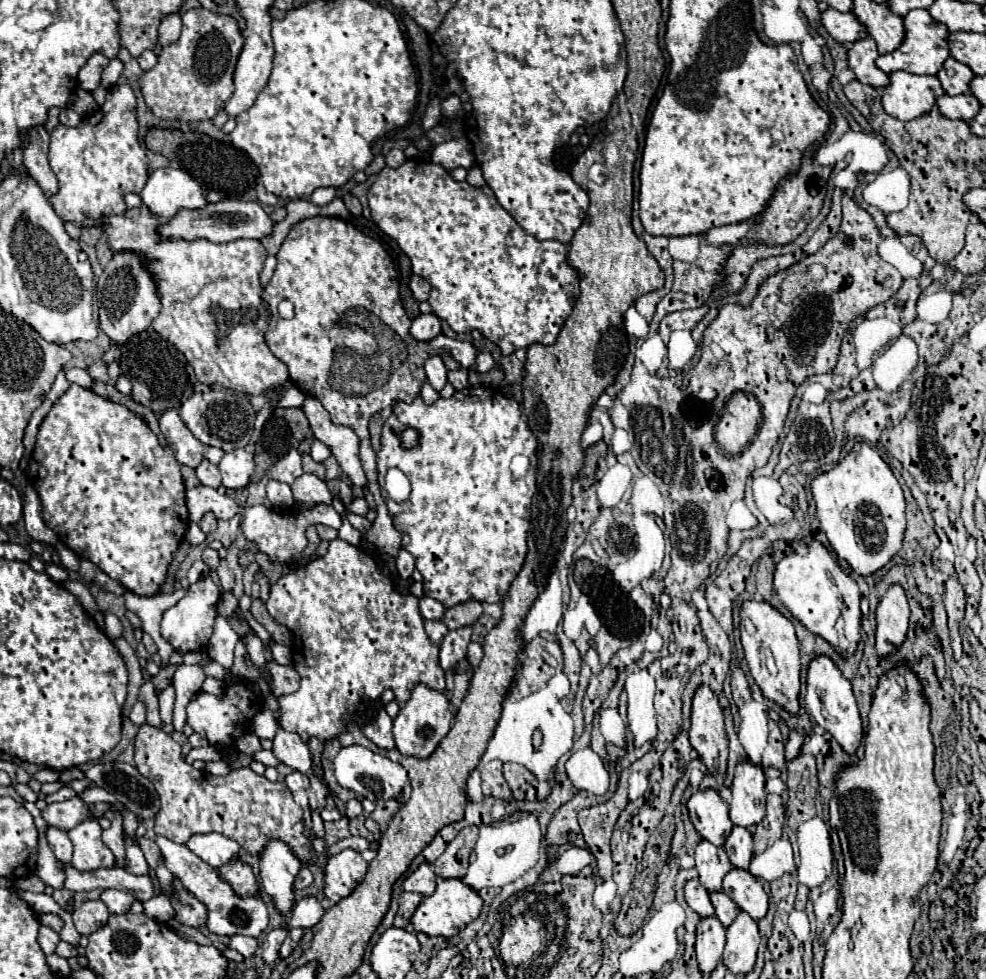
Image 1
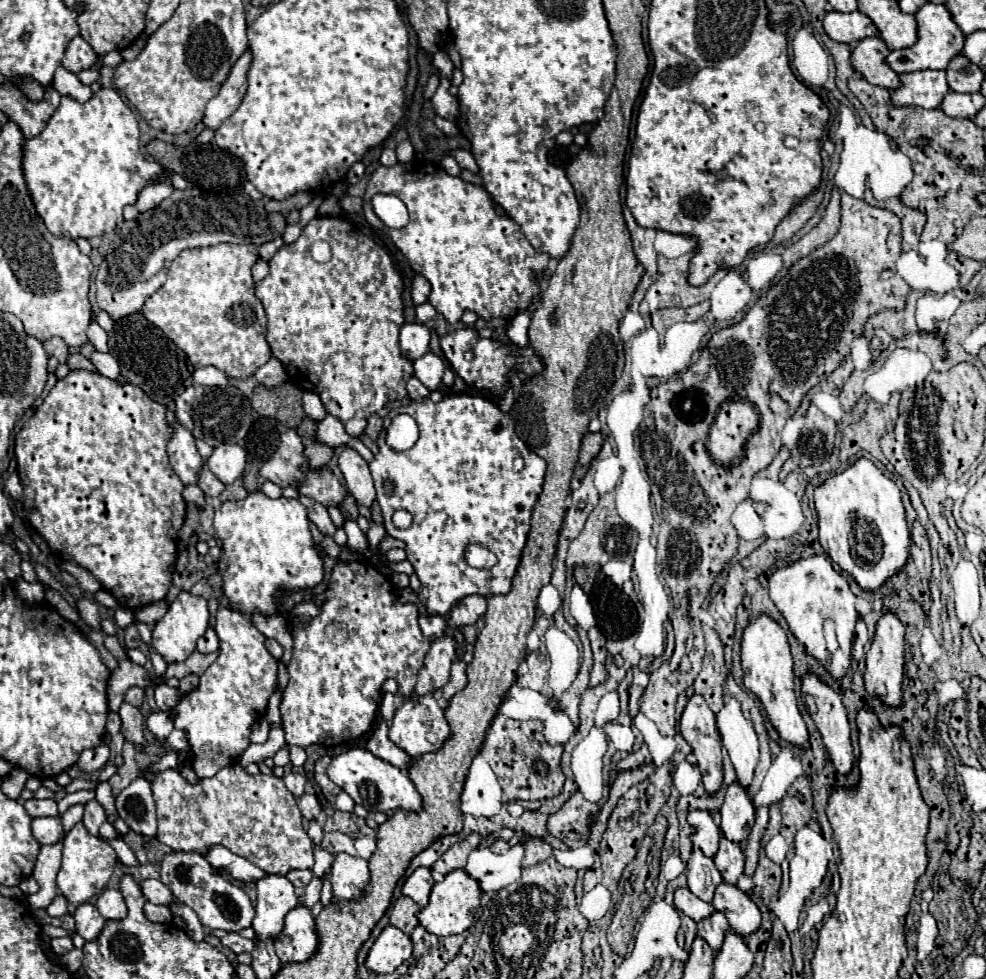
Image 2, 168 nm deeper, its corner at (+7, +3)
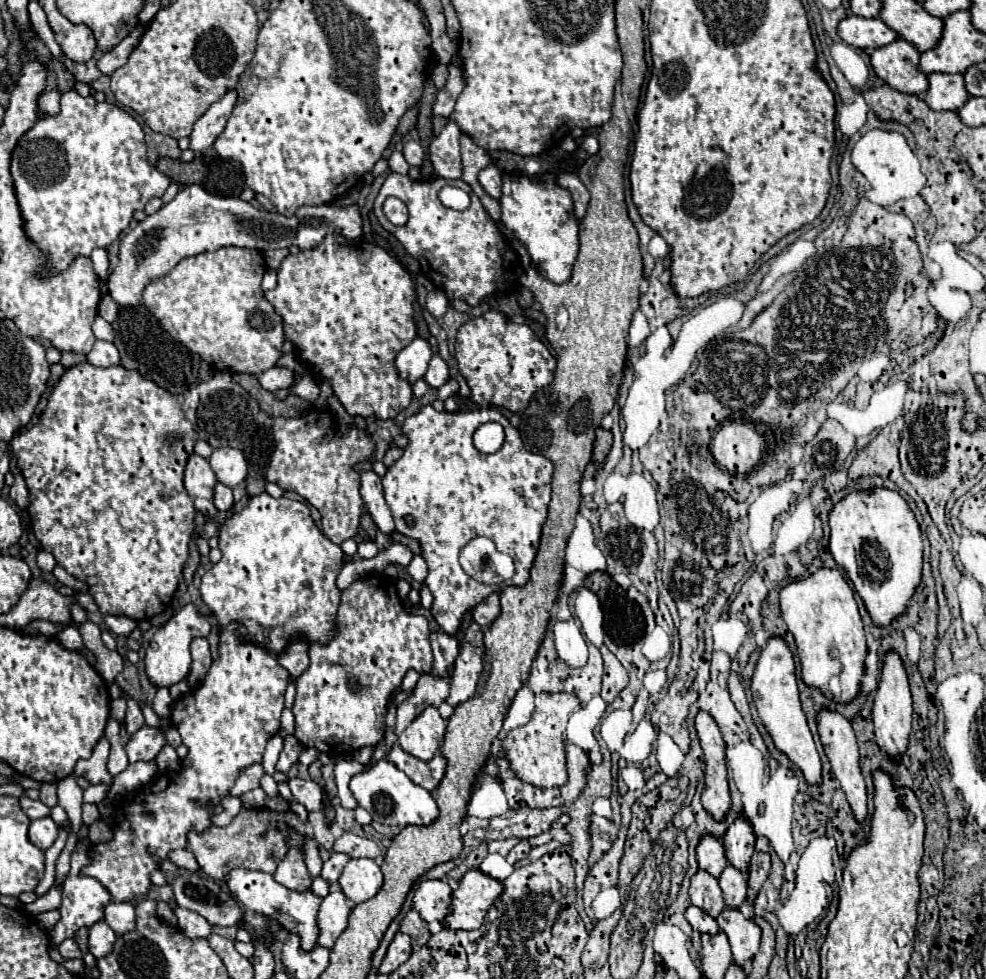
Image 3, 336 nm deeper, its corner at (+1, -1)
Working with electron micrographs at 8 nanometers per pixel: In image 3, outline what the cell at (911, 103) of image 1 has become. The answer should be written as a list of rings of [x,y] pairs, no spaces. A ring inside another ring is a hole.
[[[930,74],[926,104],[932,110],[958,110],[970,98],[962,74]]]

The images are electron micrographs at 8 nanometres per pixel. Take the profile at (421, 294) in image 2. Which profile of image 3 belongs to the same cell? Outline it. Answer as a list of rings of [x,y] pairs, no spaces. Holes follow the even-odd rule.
[[[432,290],[426,296],[426,308],[434,318],[442,318],[446,314],[448,306],[450,306],[450,302],[448,302],[448,298],[446,298],[446,294],[442,290]]]

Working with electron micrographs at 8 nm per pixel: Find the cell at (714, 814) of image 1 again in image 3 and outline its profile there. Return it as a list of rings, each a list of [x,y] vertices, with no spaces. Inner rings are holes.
[[[704,836],[696,848],[696,856],[700,868],[710,872],[714,878],[718,878],[722,874],[722,868],[728,864],[724,846],[716,836]]]

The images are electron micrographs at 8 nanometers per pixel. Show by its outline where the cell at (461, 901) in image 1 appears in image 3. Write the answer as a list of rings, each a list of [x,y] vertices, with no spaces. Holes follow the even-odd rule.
[[[470,870],[460,880],[458,890],[452,894],[452,914],[444,926],[452,930],[476,930],[482,926],[486,912],[500,898],[502,882],[486,876],[480,870]]]

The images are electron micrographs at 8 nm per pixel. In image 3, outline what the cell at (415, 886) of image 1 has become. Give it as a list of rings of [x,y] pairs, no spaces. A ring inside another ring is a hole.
[[[424,880],[414,894],[414,908],[426,922],[444,920],[446,916],[450,916],[450,896],[452,888],[446,882]]]

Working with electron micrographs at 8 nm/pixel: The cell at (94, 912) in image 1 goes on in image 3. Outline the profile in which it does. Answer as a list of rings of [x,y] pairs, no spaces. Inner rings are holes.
[[[98,922],[90,928],[88,944],[90,944],[90,952],[94,954],[94,958],[108,956],[112,952],[114,942],[116,942],[116,934],[104,922]]]

